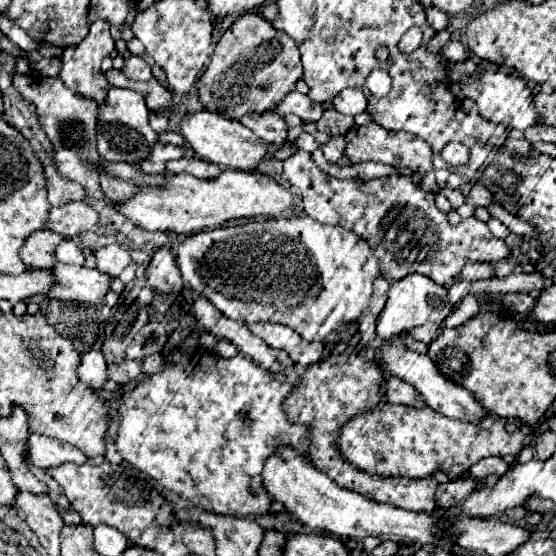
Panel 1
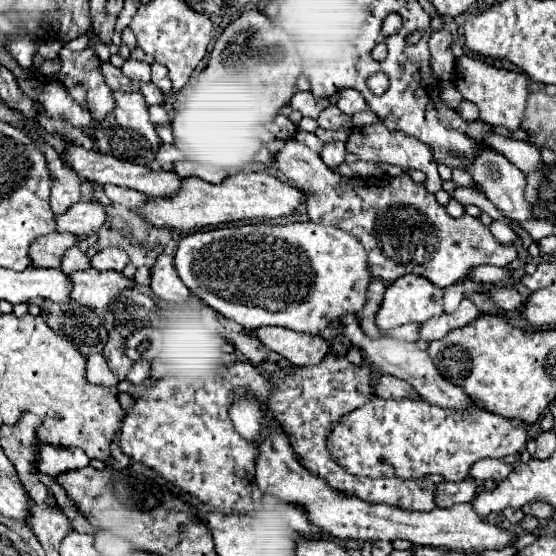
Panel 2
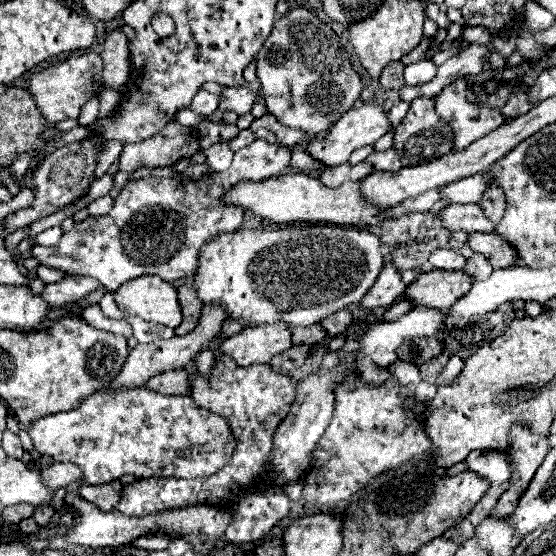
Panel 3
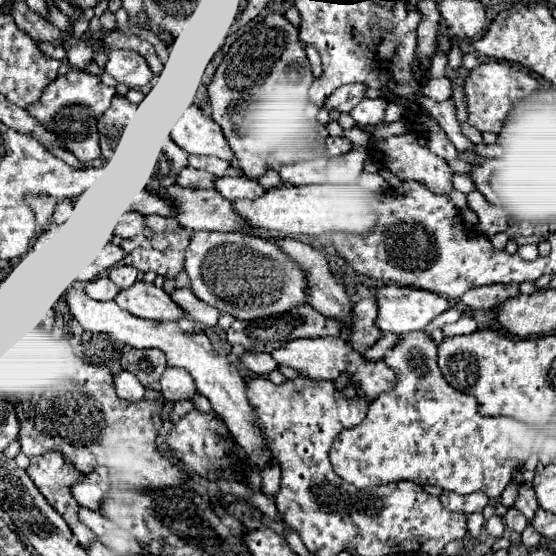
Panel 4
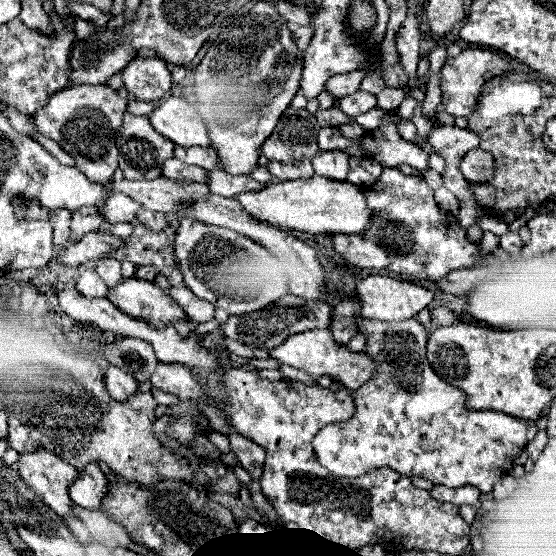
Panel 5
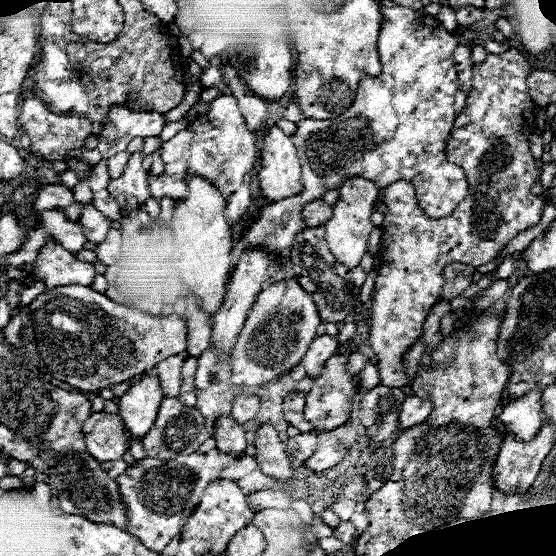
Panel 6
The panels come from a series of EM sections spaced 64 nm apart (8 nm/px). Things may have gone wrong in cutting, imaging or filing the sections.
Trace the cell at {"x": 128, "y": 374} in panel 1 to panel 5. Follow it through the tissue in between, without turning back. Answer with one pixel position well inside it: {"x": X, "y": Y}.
{"x": 382, "y": 507}

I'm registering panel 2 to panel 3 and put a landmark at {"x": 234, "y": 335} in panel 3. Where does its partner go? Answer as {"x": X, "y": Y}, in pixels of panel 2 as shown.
{"x": 321, "y": 335}

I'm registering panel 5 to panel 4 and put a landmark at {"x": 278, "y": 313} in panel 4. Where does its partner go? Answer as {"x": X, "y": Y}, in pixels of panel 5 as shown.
{"x": 271, "y": 308}

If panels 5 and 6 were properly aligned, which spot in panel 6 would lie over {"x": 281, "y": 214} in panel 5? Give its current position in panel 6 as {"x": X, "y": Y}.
{"x": 214, "y": 285}

